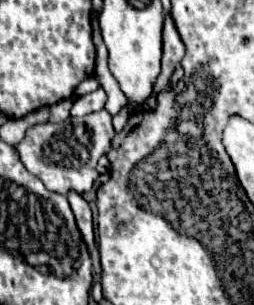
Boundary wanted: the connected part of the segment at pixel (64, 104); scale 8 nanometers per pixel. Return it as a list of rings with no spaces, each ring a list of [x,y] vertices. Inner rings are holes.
[[[66,99],[66,101],[60,101],[60,103],[52,105],[52,107],[50,107],[50,111],[52,111],[52,117],[50,117],[50,121],[54,121],[54,123],[66,121],[66,119],[70,117],[70,107],[72,107],[72,101],[70,101],[70,99]]]

